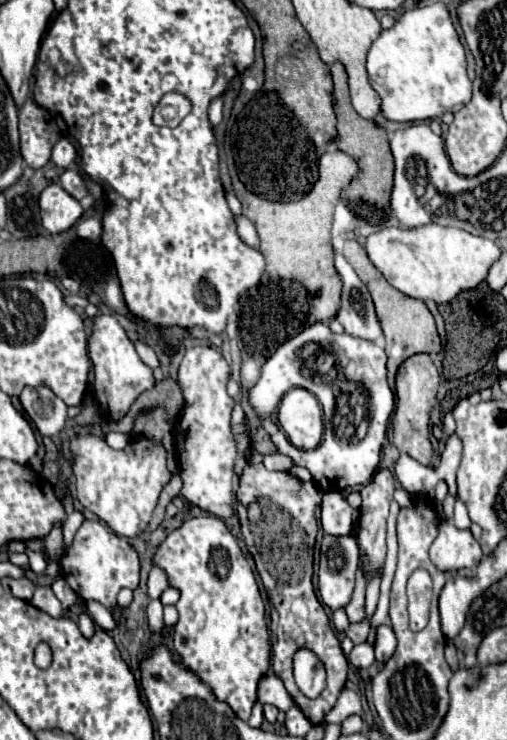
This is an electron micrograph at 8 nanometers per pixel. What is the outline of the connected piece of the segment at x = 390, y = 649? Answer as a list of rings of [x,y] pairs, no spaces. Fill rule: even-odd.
[[[379,626],[377,630],[377,642],[375,642],[375,658],[379,664],[385,664],[393,654],[395,654],[395,648],[397,648],[397,640],[395,640],[395,634],[389,626]]]

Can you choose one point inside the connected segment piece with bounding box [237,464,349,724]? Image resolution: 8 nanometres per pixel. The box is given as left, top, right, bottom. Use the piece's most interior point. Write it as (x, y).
(282, 521)

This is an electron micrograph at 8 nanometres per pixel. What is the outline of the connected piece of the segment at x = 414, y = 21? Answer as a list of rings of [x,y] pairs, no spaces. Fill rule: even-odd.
[[[443,2],[407,10],[391,30],[381,30],[367,56],[367,72],[383,100],[381,112],[395,122],[441,118],[449,108],[465,106],[471,100],[465,48]]]

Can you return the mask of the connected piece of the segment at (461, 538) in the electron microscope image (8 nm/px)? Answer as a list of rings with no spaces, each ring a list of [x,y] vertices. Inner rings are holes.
[[[451,522],[439,524],[439,534],[431,544],[429,558],[445,574],[457,574],[467,566],[477,566],[483,552],[471,530],[459,530]]]

